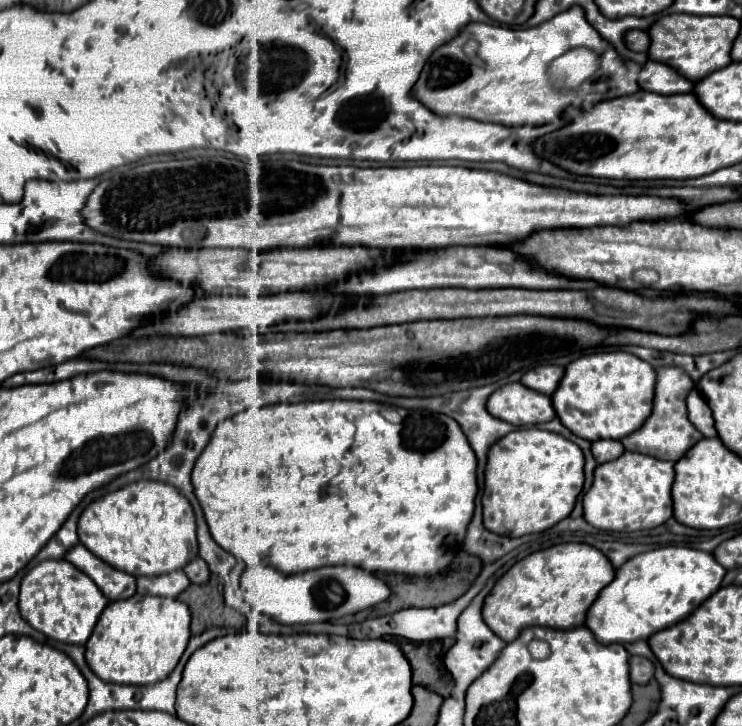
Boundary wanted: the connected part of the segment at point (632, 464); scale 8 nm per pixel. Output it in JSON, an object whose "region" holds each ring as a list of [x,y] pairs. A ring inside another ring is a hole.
{"region":[[[624,452],[620,458],[596,466],[592,488],[584,496],[584,520],[602,530],[634,532],[660,526],[672,516],[672,482],[674,462],[638,452]]]}

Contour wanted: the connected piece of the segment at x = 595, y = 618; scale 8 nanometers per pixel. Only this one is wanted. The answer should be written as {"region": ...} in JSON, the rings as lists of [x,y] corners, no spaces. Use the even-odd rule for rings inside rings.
{"region":[[[664,546],[642,552],[624,562],[616,570],[614,580],[600,590],[588,610],[586,626],[592,630],[594,638],[604,644],[648,640],[654,632],[664,630],[692,614],[700,602],[720,588],[724,574],[726,570],[716,562],[716,558],[712,558],[710,552],[686,546]]]}

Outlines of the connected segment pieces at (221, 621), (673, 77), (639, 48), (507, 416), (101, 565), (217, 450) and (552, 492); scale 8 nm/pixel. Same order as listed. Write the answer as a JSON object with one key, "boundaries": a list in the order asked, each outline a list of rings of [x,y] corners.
{"boundaries":[[[[211,575],[210,582],[203,585],[190,584],[184,594],[178,596],[178,600],[186,602],[192,614],[192,636],[202,634],[204,630],[212,626],[230,626],[230,628],[242,628],[244,616],[236,614],[234,608],[226,606],[216,575]]],[[[646,60],[642,64],[642,70],[638,74],[638,86],[646,92],[656,94],[680,94],[690,92],[694,88],[694,84],[676,74],[676,70],[652,60]]],[[[628,30],[624,34],[624,42],[626,42],[626,48],[632,52],[646,52],[650,38],[644,30]]],[[[520,382],[506,384],[492,392],[486,408],[492,416],[514,426],[542,424],[550,422],[556,416],[556,412],[552,410],[552,400],[548,396],[528,390]]],[[[82,544],[72,546],[66,552],[64,560],[68,560],[72,566],[76,566],[86,576],[90,576],[108,600],[130,598],[136,592],[136,578],[134,576],[108,566],[106,562],[96,558],[90,550],[86,550]]],[[[316,400],[316,402],[298,402],[298,404],[270,404],[270,406],[262,406],[262,408],[248,408],[240,414],[234,414],[232,418],[226,418],[224,422],[220,422],[220,426],[216,426],[216,432],[212,432],[212,438],[208,442],[208,446],[204,448],[204,452],[200,454],[200,458],[194,464],[192,470],[192,486],[194,486],[194,494],[204,510],[204,518],[208,522],[210,534],[216,540],[218,546],[222,546],[226,552],[230,552],[236,558],[242,558],[248,566],[274,566],[284,574],[298,574],[298,572],[306,572],[306,570],[314,570],[314,568],[322,568],[322,566],[340,566],[340,564],[352,564],[352,566],[360,566],[368,572],[396,572],[396,574],[408,574],[408,576],[428,576],[428,574],[436,574],[440,570],[444,570],[452,558],[462,550],[462,542],[464,542],[464,534],[466,528],[472,520],[474,514],[474,498],[478,492],[478,484],[476,484],[476,456],[472,454],[468,440],[464,438],[464,432],[460,430],[458,422],[448,418],[446,414],[436,414],[436,412],[426,412],[426,410],[406,410],[406,408],[396,408],[396,406],[388,406],[388,404],[378,404],[378,402],[358,402],[358,400]]],[[[522,428],[506,434],[488,450],[482,494],[484,526],[494,534],[508,536],[548,530],[572,512],[584,484],[582,468],[582,450],[556,432]]]]}

